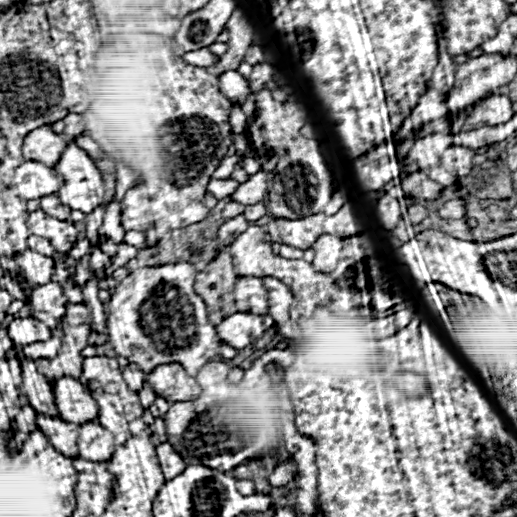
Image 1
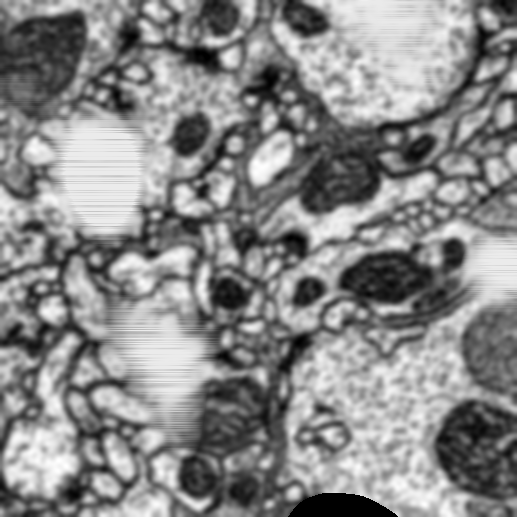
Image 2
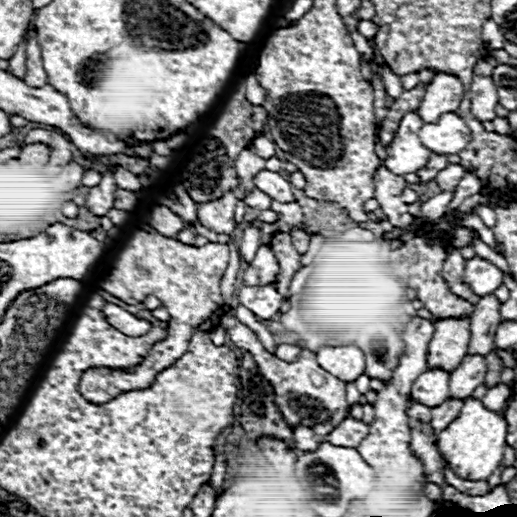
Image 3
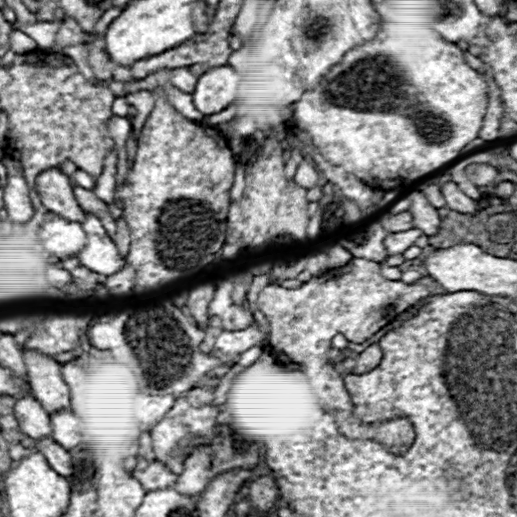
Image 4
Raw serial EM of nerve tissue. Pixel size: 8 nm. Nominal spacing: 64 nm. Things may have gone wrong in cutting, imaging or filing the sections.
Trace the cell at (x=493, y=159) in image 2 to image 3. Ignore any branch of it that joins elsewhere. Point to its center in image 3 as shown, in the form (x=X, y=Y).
(x=72, y=177)

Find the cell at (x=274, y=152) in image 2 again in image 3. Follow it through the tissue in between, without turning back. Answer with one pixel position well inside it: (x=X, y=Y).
(x=270, y=183)

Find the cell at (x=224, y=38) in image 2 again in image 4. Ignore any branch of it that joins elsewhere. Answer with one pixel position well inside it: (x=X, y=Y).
(x=214, y=90)

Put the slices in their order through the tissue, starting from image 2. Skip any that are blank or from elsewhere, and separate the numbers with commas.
2, 1, 3, 4

